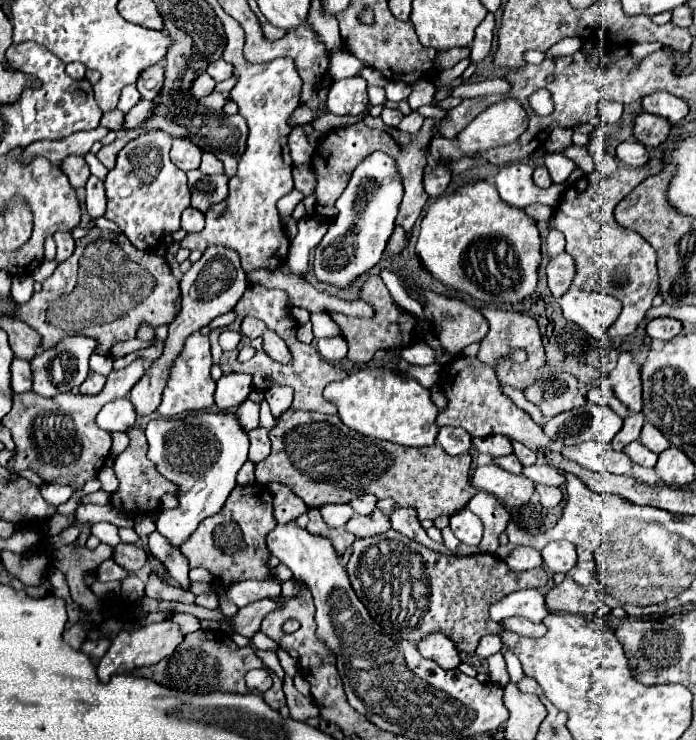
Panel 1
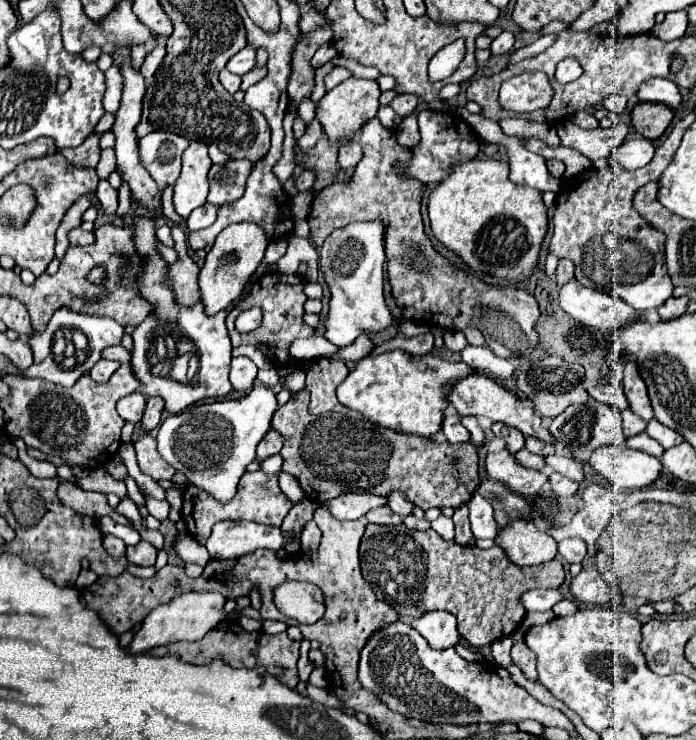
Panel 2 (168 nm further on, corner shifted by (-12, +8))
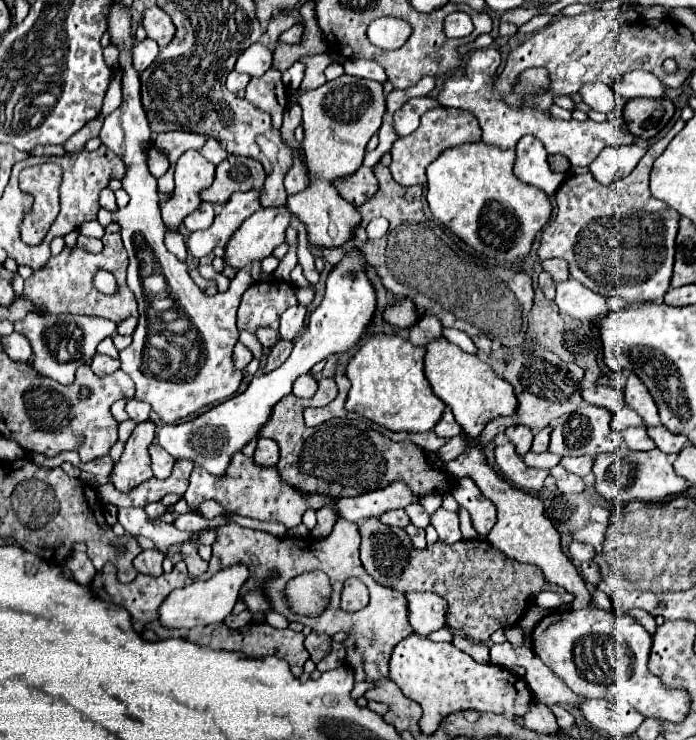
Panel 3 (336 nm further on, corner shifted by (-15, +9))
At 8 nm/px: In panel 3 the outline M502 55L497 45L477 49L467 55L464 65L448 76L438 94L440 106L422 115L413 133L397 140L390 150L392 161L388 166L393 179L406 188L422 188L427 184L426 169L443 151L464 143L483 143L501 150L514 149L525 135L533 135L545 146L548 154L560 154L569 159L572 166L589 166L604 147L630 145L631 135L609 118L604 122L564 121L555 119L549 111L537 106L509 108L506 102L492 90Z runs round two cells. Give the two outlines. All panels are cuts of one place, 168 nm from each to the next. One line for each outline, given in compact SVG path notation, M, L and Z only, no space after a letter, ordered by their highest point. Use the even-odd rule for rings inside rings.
M497 45L486 49L477 49L467 55L464 65L456 73L448 76L438 94L440 106L465 109L477 118L482 130L483 143L501 150L514 149L517 142L525 135L533 135L545 146L548 154L560 154L569 159L572 166L589 166L600 155L604 147L630 145L634 143L631 135L623 127L609 118L604 122L564 121L555 119L549 111L538 109L537 106L509 108L506 102L492 90L496 73L501 64L502 55Z
M439 106L422 115L420 124L413 133L397 140L390 150L392 161L388 166L393 179L406 188L422 188L427 184L426 169L443 151L464 143L479 143L482 130L472 113L465 109Z

